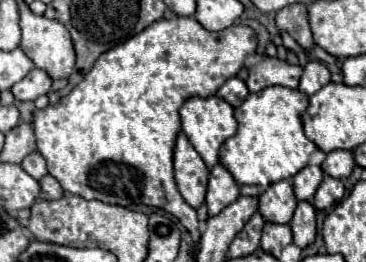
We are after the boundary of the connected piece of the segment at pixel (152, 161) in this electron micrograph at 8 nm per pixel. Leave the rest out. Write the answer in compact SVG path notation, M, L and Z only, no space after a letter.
M177 17L177 19L161 19L161 21L155 21L153 25L149 25L147 29L143 29L139 35L131 37L129 41L105 51L99 55L99 59L95 61L93 69L85 75L85 79L65 97L61 97L61 101L57 105L47 105L45 109L35 109L33 111L33 133L35 133L35 141L37 141L37 151L43 155L43 159L47 161L47 171L49 175L53 175L61 189L65 193L73 193L73 195L79 195L83 199L97 199L97 201L103 201L103 203L109 203L109 205L123 205L123 207L129 207L129 205L137 205L137 203L143 203L143 205L151 205L151 207L159 207L163 211L169 211L173 213L185 227L187 231L193 235L195 241L199 241L199 229L197 229L197 213L191 205L185 203L185 199L181 197L177 185L175 185L175 179L173 179L173 147L175 147L175 139L177 139L177 133L181 129L181 121L179 121L179 107L183 105L185 99L193 97L193 95L199 95L199 97L209 97L209 95L215 95L217 89L229 79L229 77L235 77L237 71L243 67L243 59L247 55L251 55L257 47L257 39L255 39L255 33L253 29L245 27L245 25L231 25L219 33L211 33L207 29L201 27L201 23L193 17Z

